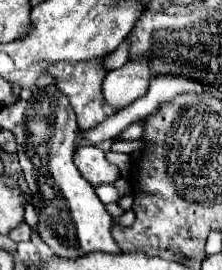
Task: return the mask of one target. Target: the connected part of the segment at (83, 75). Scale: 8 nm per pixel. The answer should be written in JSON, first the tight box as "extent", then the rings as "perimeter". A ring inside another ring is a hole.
{"extent":[47,58,117,130],"perimeter":[[[103,58],[87,60],[87,62],[75,62],[75,64],[73,62],[57,62],[57,64],[51,64],[47,68],[47,74],[51,74],[55,78],[55,86],[61,88],[61,92],[69,98],[69,104],[75,110],[77,124],[79,124],[81,130],[95,128],[105,118],[109,118],[117,112],[117,108],[109,106],[103,98],[101,84],[103,84],[103,78],[107,76],[107,70],[103,68]]]}

